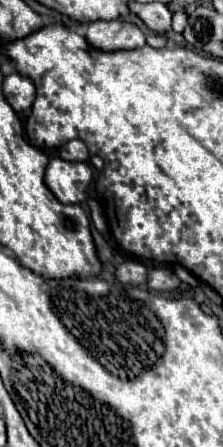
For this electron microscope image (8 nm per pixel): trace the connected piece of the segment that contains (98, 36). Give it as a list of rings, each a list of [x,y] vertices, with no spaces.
[[[126,20],[90,22],[86,30],[86,40],[92,48],[102,52],[132,50],[142,48],[146,44],[146,36],[142,34],[142,30]]]

